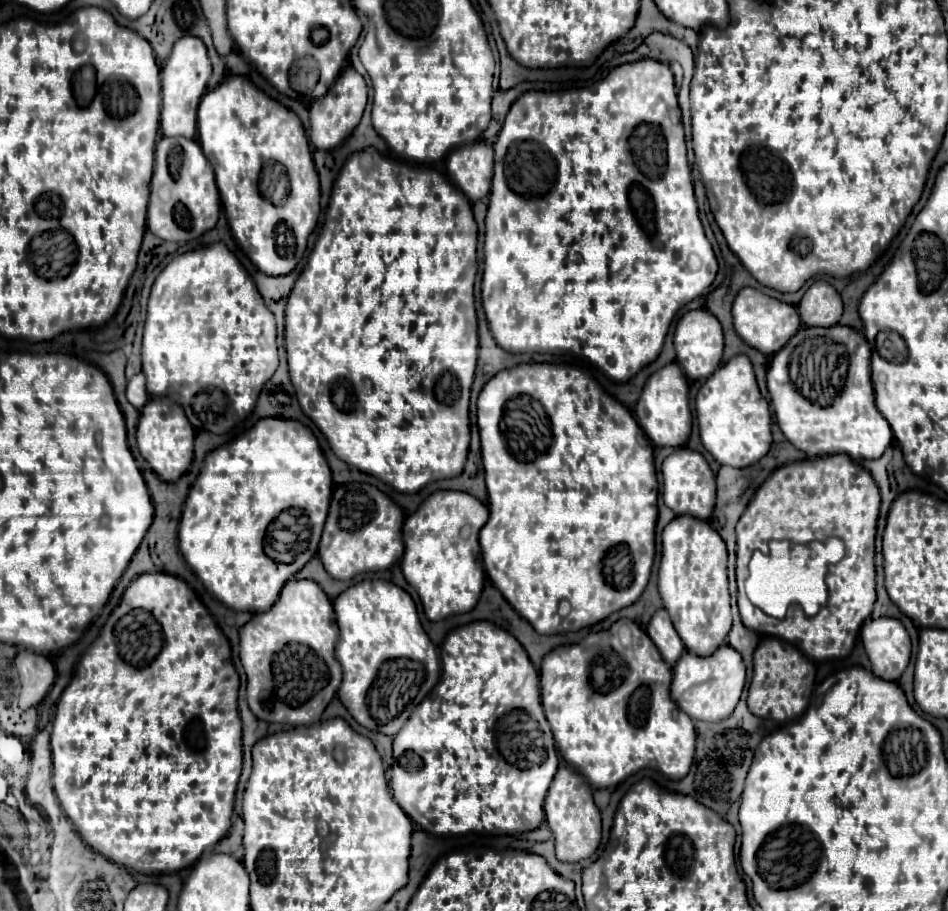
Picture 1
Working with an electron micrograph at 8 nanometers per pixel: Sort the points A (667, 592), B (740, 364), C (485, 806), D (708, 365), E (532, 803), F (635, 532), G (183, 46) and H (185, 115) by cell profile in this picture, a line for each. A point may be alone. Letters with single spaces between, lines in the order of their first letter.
A
B
C E
D
F
G H

